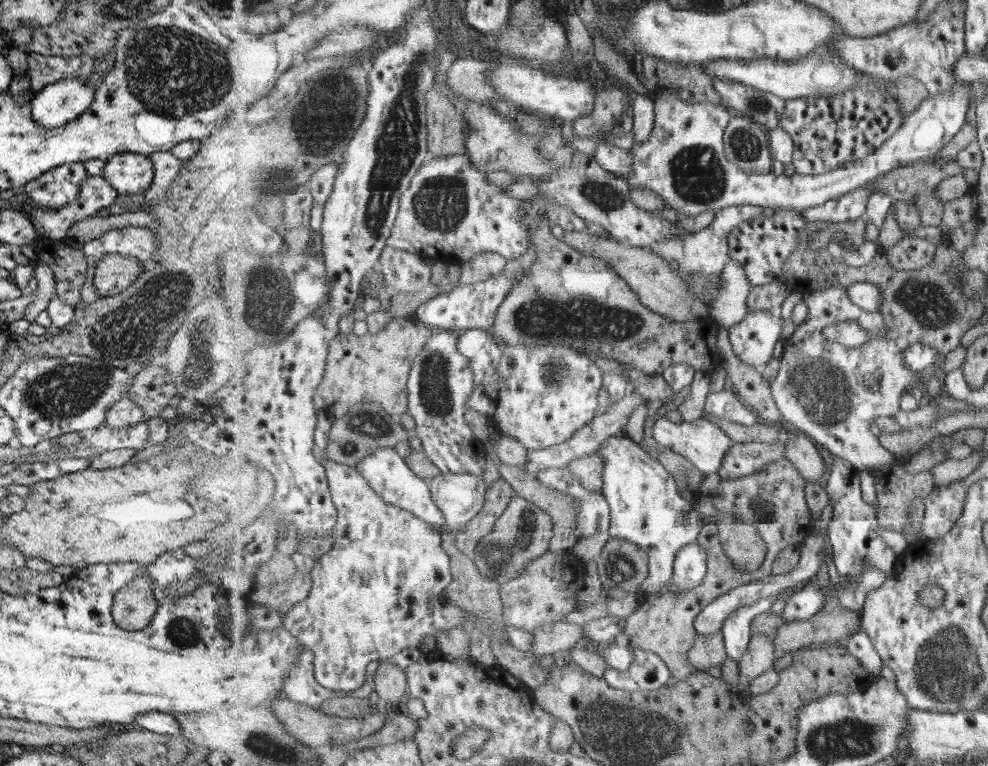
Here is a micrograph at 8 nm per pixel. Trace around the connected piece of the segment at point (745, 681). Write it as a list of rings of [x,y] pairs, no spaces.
[[[763,633],[752,636],[749,646],[743,655],[740,664],[741,678],[739,685],[740,693],[747,692],[747,686],[753,678],[763,674],[765,670],[775,667],[776,660],[775,640]]]

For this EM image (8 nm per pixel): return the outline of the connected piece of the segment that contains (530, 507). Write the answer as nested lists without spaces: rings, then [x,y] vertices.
[[[514,496],[507,510],[498,518],[493,532],[480,540],[474,550],[481,574],[495,582],[505,584],[516,579],[531,560],[550,555],[550,544],[555,536],[552,516],[538,504]]]

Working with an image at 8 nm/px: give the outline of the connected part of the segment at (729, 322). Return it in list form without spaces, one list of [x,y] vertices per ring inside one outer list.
[[[730,259],[722,272],[720,293],[712,300],[709,314],[727,328],[739,324],[748,314],[748,296],[752,288],[746,268]]]

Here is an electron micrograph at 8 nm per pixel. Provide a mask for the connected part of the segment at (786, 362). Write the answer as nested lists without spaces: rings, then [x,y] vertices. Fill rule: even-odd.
[[[847,288],[821,290],[805,300],[809,304],[809,316],[805,322],[797,325],[786,341],[777,376],[772,382],[773,394],[782,413],[783,423],[813,438],[834,456],[839,455],[853,462],[859,470],[880,471],[881,465],[891,464],[896,460],[896,456],[880,444],[877,434],[871,432],[871,423],[879,417],[895,418],[895,414],[900,410],[899,397],[909,389],[919,388],[919,374],[906,365],[905,344],[886,335],[888,326],[882,313],[863,310],[851,300]],[[846,320],[858,322],[870,334],[872,339],[864,347],[848,347],[832,341],[824,334],[825,329]]]

